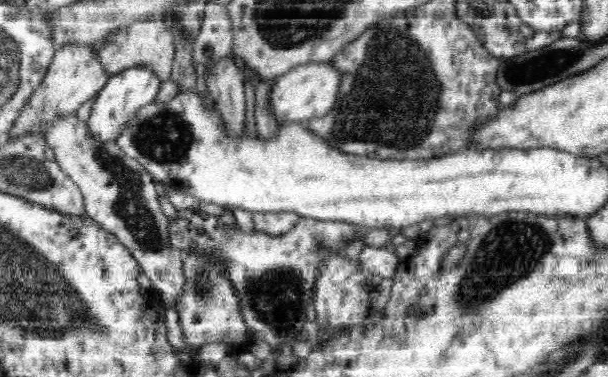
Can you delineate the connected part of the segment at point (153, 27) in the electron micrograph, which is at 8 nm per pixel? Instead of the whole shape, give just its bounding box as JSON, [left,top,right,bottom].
[98,17,175,81]

